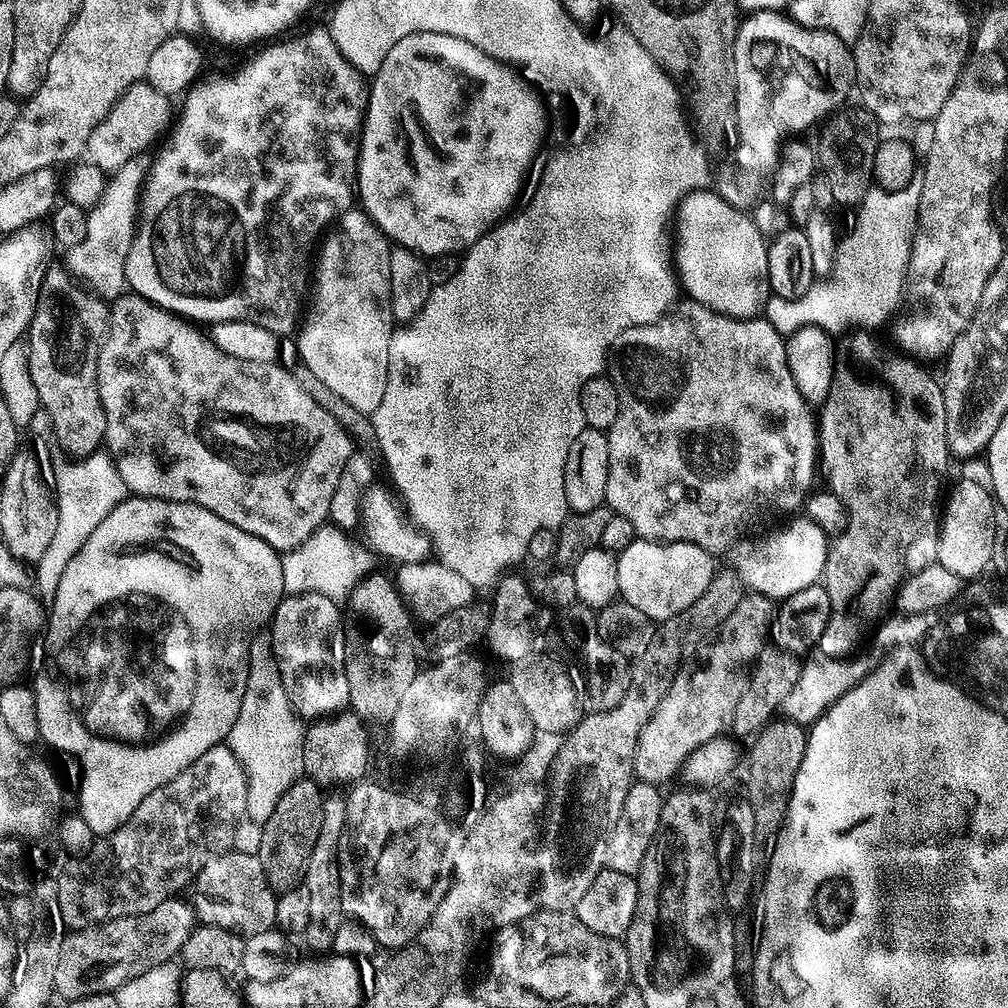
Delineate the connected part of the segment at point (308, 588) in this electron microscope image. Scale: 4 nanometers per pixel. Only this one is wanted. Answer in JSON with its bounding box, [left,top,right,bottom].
[280,526,373,602]

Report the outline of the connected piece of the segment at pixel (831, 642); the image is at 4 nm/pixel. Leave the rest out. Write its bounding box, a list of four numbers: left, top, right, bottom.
[818,334,950,658]

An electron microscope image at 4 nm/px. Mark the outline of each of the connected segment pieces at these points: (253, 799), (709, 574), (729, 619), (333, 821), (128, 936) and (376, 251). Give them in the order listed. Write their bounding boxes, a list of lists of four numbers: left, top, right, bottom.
[[227,629,305,825],[616,538,718,622],[634,592,773,785],[302,795,346,954],[54,898,198,1002],[295,210,394,414]]

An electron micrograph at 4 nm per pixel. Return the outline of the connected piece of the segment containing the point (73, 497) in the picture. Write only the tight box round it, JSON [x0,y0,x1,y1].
[34,450,129,606]

